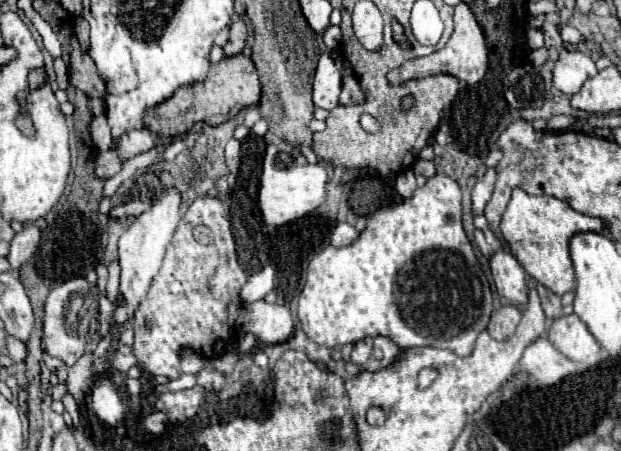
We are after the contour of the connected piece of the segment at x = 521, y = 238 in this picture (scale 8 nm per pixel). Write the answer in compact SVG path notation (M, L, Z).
M513 189L511 201L499 223L501 237L507 251L521 263L521 267L555 295L565 295L575 289L573 265L569 257L569 239L579 231L605 231L605 223L573 211L565 201L549 195L529 195L523 189Z

